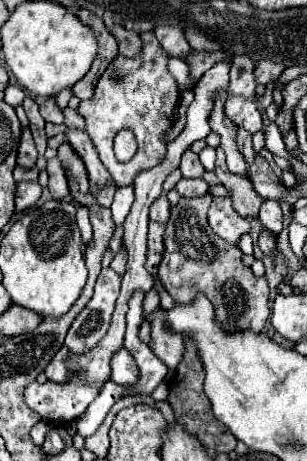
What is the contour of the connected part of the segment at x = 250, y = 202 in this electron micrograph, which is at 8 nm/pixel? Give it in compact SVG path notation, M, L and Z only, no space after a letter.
M218 147L216 153L218 153L218 157L216 157L216 169L214 171L216 171L220 183L230 191L232 201L234 201L234 209L246 219L256 219L264 199L254 191L252 181L246 181L244 177L238 177L238 175L228 171L226 155L222 153L222 147Z

